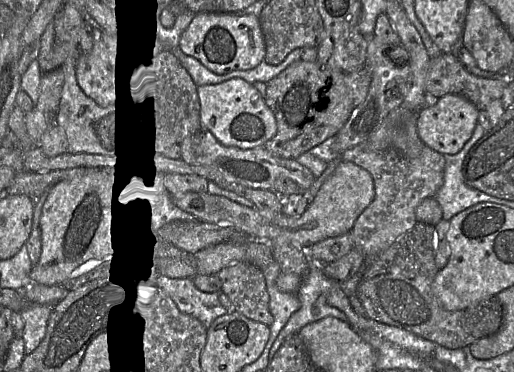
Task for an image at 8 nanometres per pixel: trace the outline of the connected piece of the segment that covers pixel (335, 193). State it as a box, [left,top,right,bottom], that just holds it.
[172,157,374,247]

